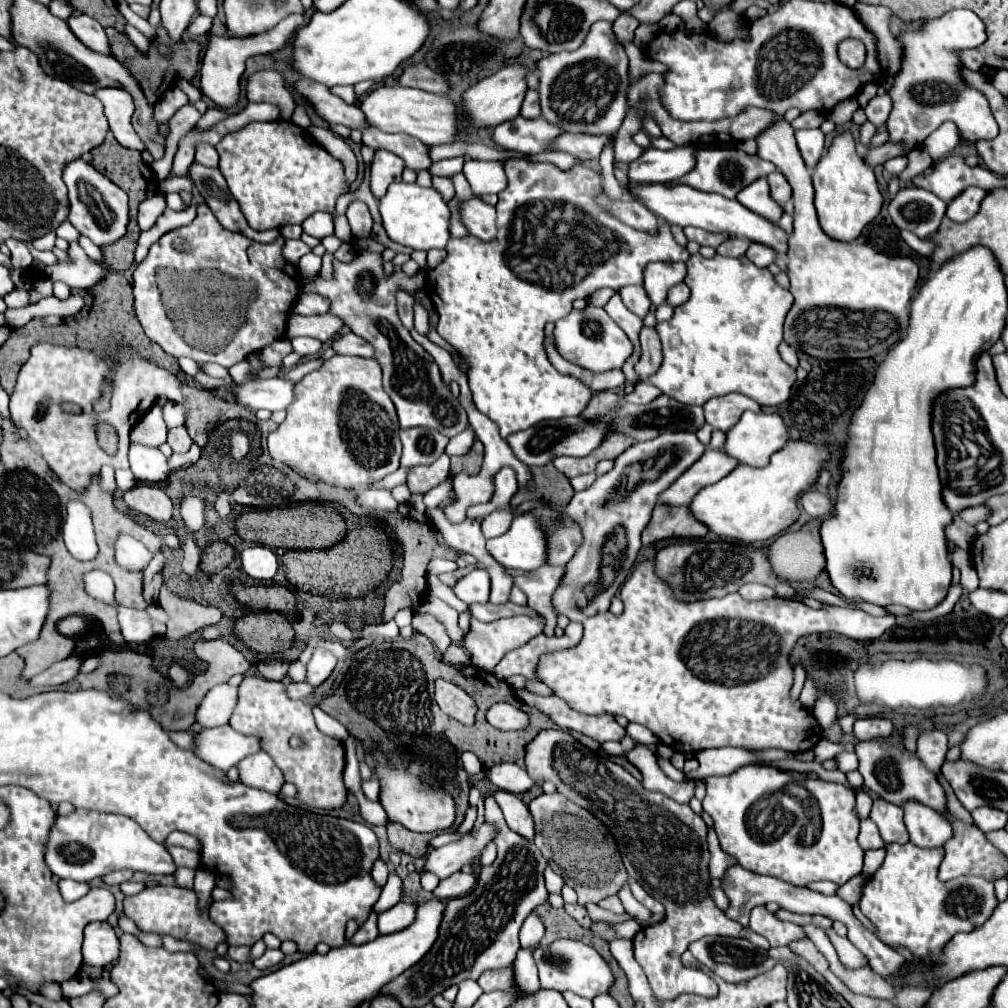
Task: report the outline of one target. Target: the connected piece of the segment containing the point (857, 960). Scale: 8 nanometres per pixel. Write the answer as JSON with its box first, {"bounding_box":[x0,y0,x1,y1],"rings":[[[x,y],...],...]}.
{"bounding_box":[826,928,864,968],"rings":[[[828,928],[826,934],[828,934],[832,946],[836,948],[842,964],[846,964],[848,968],[858,968],[858,966],[862,966],[862,962],[864,962],[862,952],[860,952],[852,942],[848,942],[846,936],[838,936],[838,934],[834,932],[834,928]]]}

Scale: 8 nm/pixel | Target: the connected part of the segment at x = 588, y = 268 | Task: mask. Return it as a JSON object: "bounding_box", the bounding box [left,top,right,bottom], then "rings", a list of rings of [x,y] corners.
{"bounding_box":[426,158,690,438],"rings":[[[514,158],[504,164],[504,170],[508,186],[498,194],[495,206],[498,238],[489,242],[472,235],[450,238],[446,244],[448,258],[428,272],[426,288],[438,312],[438,334],[462,352],[470,364],[468,384],[474,404],[498,424],[500,434],[506,438],[540,420],[578,416],[592,398],[592,390],[584,382],[552,366],[544,348],[544,326],[566,316],[576,298],[588,298],[594,290],[606,286],[620,290],[630,284],[640,284],[646,264],[656,260],[686,262],[690,254],[674,242],[664,222],[660,222],[660,234],[650,236],[610,218],[610,214],[594,202],[602,192],[600,174],[582,162],[570,170],[560,170],[556,164]]]}

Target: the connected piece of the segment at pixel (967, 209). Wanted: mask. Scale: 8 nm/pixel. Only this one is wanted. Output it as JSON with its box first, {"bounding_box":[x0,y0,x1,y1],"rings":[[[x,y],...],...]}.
{"bounding_box":[946,186,986,222],"rings":[[[970,186],[966,188],[962,194],[958,194],[946,210],[946,216],[954,222],[966,222],[970,218],[974,218],[974,214],[978,214],[978,206],[982,202],[982,196],[986,196],[986,192],[982,188]]]}

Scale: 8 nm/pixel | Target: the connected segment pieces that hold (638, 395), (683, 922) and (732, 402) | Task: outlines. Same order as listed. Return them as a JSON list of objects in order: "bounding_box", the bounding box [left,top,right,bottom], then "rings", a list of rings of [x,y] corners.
[{"bounding_box":[626,382,662,404],"rings":[[[638,382],[634,392],[632,394],[626,394],[626,402],[632,402],[632,404],[646,404],[646,402],[652,402],[654,398],[658,398],[658,394],[662,394],[656,386],[648,384],[648,382]]]},{"bounding_box":[524,730,770,1000],"rings":[[[540,730],[538,736],[526,744],[524,764],[536,784],[552,782],[558,794],[590,810],[608,826],[618,842],[628,876],[636,882],[640,880],[644,890],[664,904],[666,918],[656,926],[642,928],[632,938],[634,956],[644,968],[656,998],[670,1000],[690,992],[714,996],[718,992],[718,986],[710,976],[701,970],[686,968],[681,962],[682,952],[686,952],[688,944],[694,940],[704,936],[732,936],[746,938],[764,950],[770,948],[760,934],[726,918],[710,900],[708,890],[712,878],[708,874],[710,852],[706,846],[706,824],[688,804],[678,804],[672,798],[666,798],[666,794],[646,790],[628,770],[606,756],[592,752],[566,730]]]},{"bounding_box":[704,394,762,432],"rings":[[[726,394],[726,396],[710,398],[704,404],[706,422],[710,422],[716,430],[722,430],[722,432],[728,432],[746,410],[752,410],[758,414],[762,408],[750,396],[742,396],[742,394]]]}]

